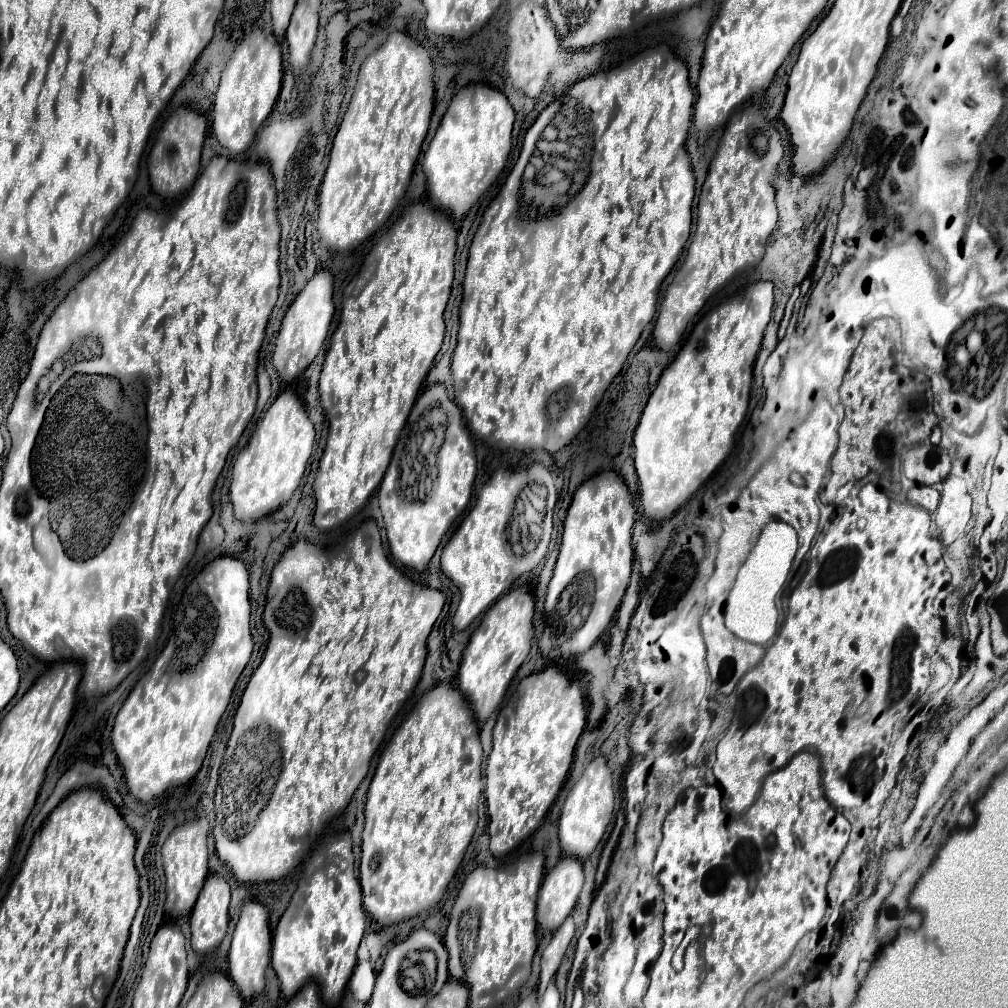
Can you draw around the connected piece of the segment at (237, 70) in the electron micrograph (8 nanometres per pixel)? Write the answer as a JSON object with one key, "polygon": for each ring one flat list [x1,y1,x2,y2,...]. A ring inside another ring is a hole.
{"polygon":[[254,30,248,34,232,58,228,60,220,86,214,96,214,112,212,112,212,132,216,140,230,150,230,154,242,154,250,142,254,140,258,128,270,114,278,92,282,86,282,50,278,40,272,34,264,34,264,30]]}

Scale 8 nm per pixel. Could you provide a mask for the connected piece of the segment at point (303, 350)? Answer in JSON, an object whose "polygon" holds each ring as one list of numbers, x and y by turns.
{"polygon":[[318,270,308,284,304,286,304,290,296,296,296,300,292,302,292,306,288,308,282,326,280,326,280,334,276,338,276,348,274,348,274,368,278,370,280,378,284,382,292,382,296,376,300,376,306,366,316,358,318,350,322,348,326,336,328,336,328,328,334,316,334,304,332,304,332,290,334,290,334,278,328,270]]}

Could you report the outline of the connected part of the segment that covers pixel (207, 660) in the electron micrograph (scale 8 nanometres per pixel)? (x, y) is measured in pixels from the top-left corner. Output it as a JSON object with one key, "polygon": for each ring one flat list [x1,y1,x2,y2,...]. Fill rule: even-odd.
{"polygon":[[224,556,216,558,210,570,214,580,208,588,208,598,218,612,218,626,202,662,176,674,174,682,166,682,166,690,158,690,158,694,146,694,144,684,136,684,124,700,112,728,112,746,124,768,128,790,142,802,160,796,166,788,186,784,196,776,230,702,234,684,254,648,246,566,238,558]]}

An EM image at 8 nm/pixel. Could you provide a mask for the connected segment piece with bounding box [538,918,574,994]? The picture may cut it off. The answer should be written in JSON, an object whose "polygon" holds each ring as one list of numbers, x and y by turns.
{"polygon":[[566,918,566,922,554,932,550,944,542,952,542,972,540,972,540,984,538,984,540,994,546,990,550,978,556,974,572,936,574,936,574,922,572,922,572,918]]}

